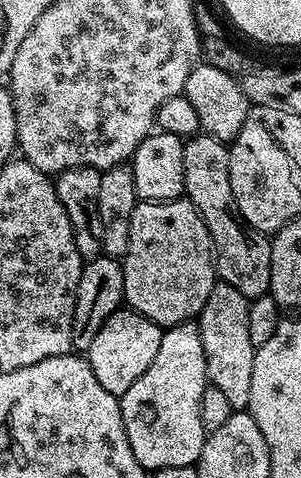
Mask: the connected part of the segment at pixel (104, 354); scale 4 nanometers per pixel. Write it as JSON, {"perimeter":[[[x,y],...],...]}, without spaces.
{"perimeter":[[[136,311],[113,312],[104,326],[100,326],[88,349],[88,359],[92,374],[96,374],[96,382],[100,382],[104,390],[121,398],[128,386],[132,386],[132,382],[136,382],[136,378],[140,378],[140,374],[144,374],[148,366],[152,366],[152,358],[156,358],[156,350],[160,350],[162,334],[163,329],[159,325],[153,324]]]}

